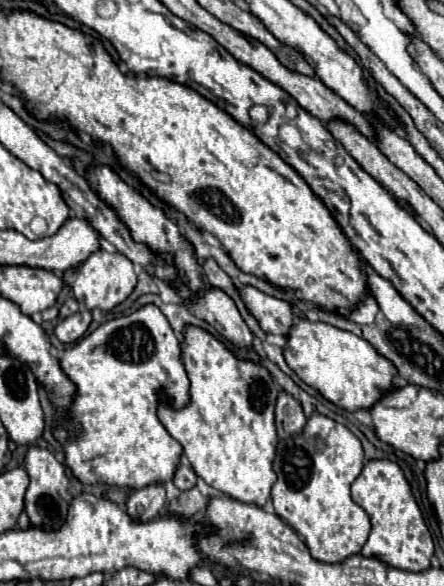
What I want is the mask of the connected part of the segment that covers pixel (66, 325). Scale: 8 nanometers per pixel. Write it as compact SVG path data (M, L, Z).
M80 310L80 312L60 320L54 334L62 344L72 344L72 342L76 342L78 338L84 336L90 322L92 322L92 314L88 310Z

